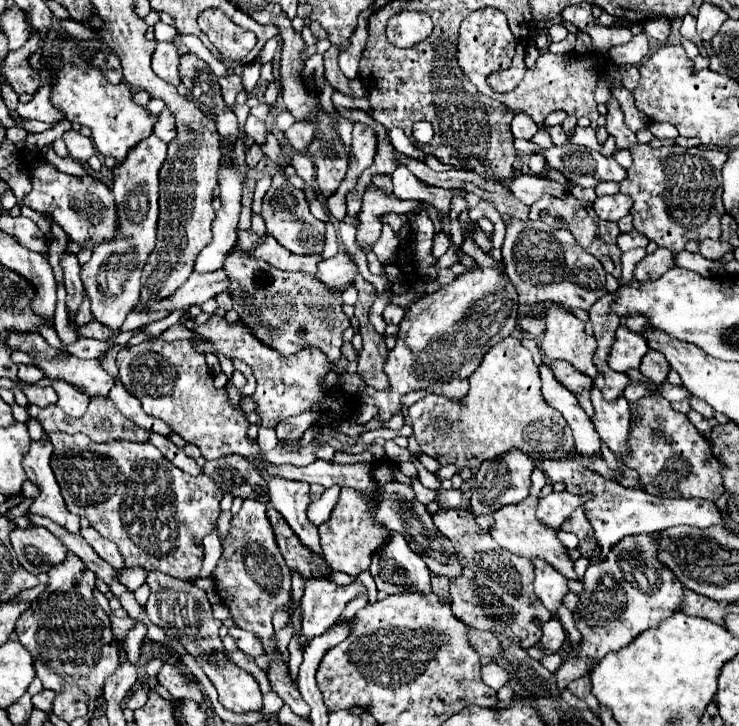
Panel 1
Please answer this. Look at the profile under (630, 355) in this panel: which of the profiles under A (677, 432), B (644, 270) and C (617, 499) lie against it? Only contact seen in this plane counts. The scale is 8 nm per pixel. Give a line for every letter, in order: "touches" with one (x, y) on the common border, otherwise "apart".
A: apart
B: apart
C: apart

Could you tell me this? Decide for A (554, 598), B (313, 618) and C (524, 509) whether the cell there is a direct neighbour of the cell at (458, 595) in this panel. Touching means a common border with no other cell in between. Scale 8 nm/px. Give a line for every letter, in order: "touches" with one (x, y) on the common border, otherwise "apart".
A: touches (534, 591)
B: apart
C: touches (506, 549)

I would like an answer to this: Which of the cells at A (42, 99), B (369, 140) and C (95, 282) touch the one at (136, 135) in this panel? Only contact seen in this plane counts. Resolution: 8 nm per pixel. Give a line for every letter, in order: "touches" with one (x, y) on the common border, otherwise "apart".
A: touches (51, 98)
B: apart
C: touches (130, 149)

